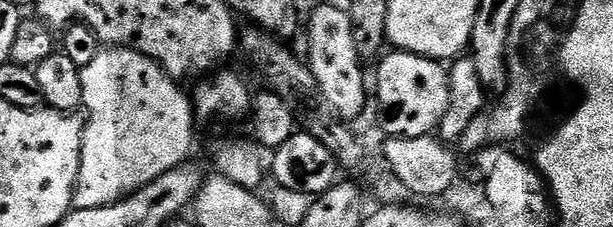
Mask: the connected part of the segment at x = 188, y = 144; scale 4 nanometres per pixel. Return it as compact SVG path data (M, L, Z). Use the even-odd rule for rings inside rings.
M116 47L98 51L95 59L81 70L84 112L89 112L85 132L81 135L81 162L77 186L73 188L73 209L98 209L107 207L129 196L130 193L150 185L159 175L186 164L193 149L193 107L188 96L181 94L178 85L166 76L164 69L131 51Z

